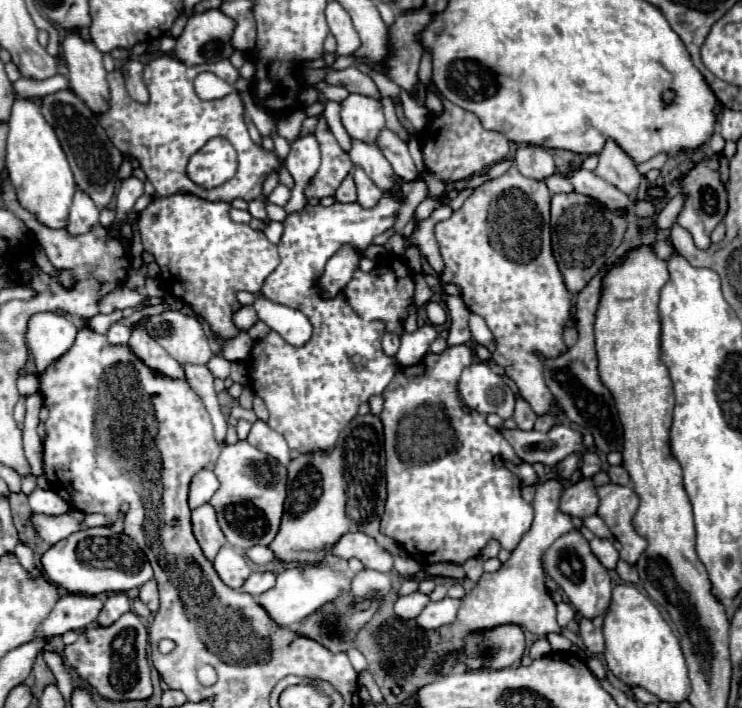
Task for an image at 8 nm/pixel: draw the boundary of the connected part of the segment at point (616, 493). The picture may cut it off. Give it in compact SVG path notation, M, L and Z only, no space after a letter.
M608 483L598 487L598 497L600 497L598 515L606 521L612 535L622 543L620 559L634 565L648 545L646 539L638 535L632 525L632 519L640 505L638 495L634 493L632 487Z

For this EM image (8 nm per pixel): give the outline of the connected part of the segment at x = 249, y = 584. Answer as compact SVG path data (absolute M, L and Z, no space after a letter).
M266 571L266 573L252 573L238 591L250 593L250 595L260 595L260 593L268 591L274 585L274 581L276 581L276 575L270 573L270 571Z

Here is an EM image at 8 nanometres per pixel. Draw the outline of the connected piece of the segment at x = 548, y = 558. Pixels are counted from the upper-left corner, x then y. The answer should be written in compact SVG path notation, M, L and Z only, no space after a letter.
M572 529L564 535L560 535L542 555L542 569L548 573L548 577L562 587L570 603L576 607L576 611L588 619L602 615L604 609L608 609L610 593L612 593L612 583L608 569L596 559L592 553L588 541L580 533L580 529Z

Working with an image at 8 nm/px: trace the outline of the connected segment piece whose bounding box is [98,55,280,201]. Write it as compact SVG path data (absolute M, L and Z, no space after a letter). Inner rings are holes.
M156 55L144 69L144 81L150 91L150 103L140 105L134 99L130 99L124 77L116 69L108 73L110 83L110 109L102 115L98 115L100 125L104 125L110 141L120 149L124 159L138 159L148 181L154 185L156 195L166 197L174 193L190 193L196 197L202 197L206 201L232 201L236 197L242 197L244 201L262 199L262 183L270 175L272 169L280 167L280 159L274 153L264 151L260 145L252 143L248 135L248 127L244 123L244 101L238 91L232 91L230 95L214 101L202 101L194 91L194 77L202 71L212 71L220 79L228 83L236 83L240 77L238 69L232 63L208 63L208 65L194 65L188 67L182 61L168 57L168 55ZM212 137L226 137L236 153L238 153L238 171L232 177L232 181L208 191L192 181L186 179L186 165L192 155L192 147L202 147Z

